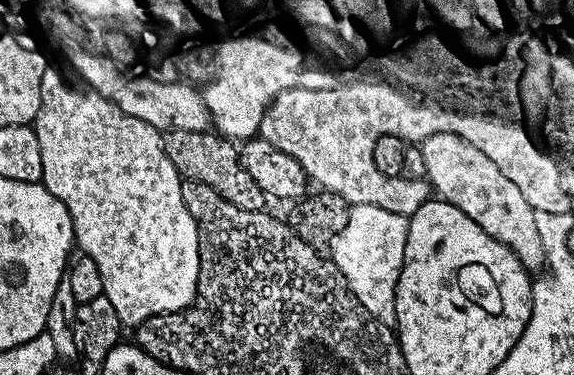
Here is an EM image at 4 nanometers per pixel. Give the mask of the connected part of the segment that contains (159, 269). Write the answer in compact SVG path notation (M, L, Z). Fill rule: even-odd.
M48 67L44 71L44 79L40 83L40 111L35 115L32 127L36 131L36 139L40 139L40 163L42 164L41 184L56 199L68 207L68 215L72 219L74 228L74 240L77 248L81 252L87 253L96 263L100 270L102 280L102 296L116 307L116 315L122 321L123 326L137 327L149 317L155 317L161 313L175 313L181 309L186 309L194 301L194 296L198 290L198 272L200 271L200 251L198 250L198 228L194 222L194 217L184 207L182 198L183 178L178 176L176 167L172 167L170 162L171 154L166 153L166 145L162 142L163 134L157 129L153 129L148 123L120 111L120 107L113 105L108 99L104 99L95 89L87 87L85 84L77 83L73 85L60 70Z

